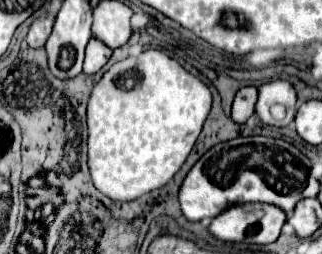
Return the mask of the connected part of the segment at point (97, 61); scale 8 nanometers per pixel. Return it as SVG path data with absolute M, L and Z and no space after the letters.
M91 38L87 44L87 52L85 52L85 64L83 64L83 72L85 74L95 74L97 70L101 70L107 60L111 58L111 48L107 48L101 40Z

